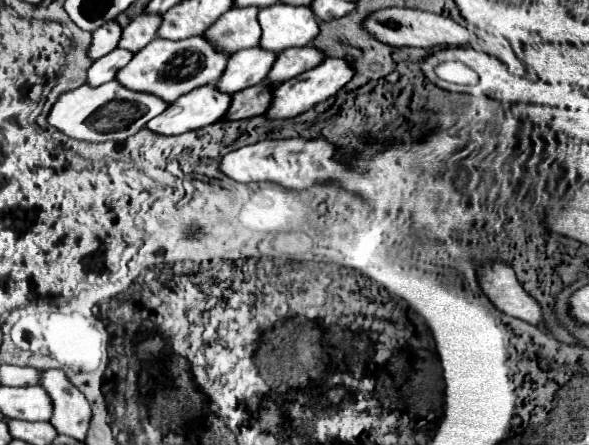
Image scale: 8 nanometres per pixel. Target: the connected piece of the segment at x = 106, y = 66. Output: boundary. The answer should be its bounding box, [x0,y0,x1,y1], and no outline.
[87,48,133,86]

